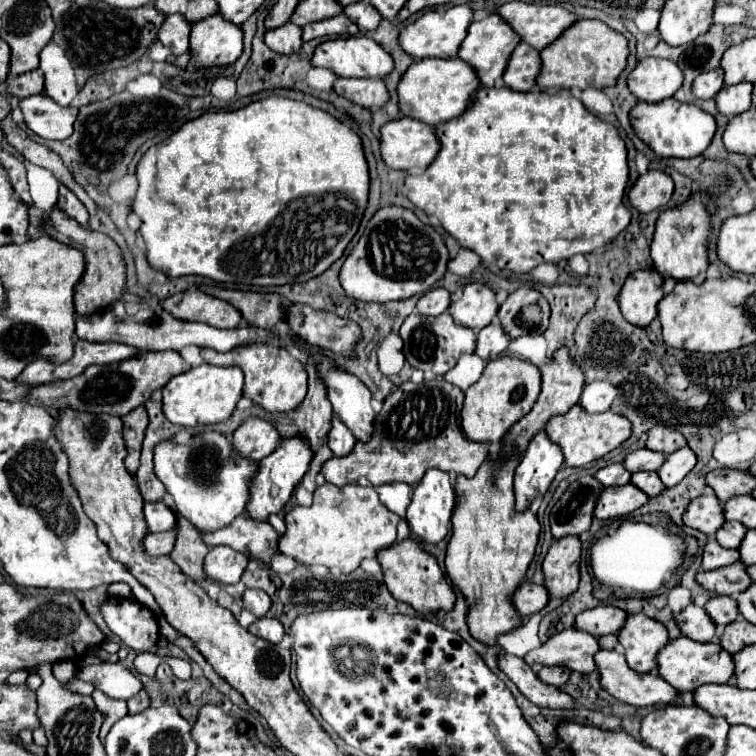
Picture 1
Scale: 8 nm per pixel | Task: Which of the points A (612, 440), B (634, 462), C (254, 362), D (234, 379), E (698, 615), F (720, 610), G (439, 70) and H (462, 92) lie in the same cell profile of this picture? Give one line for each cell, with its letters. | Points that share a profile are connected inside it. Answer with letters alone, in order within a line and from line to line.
A
B
C
D
E
F
G H

